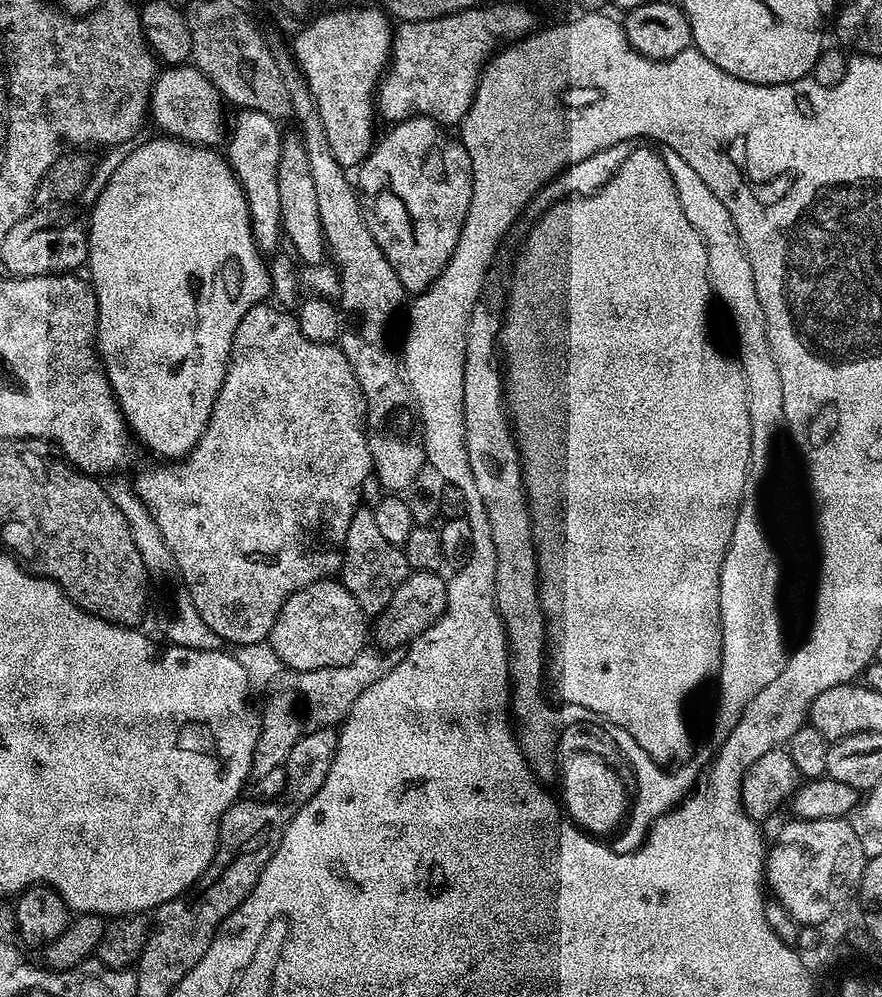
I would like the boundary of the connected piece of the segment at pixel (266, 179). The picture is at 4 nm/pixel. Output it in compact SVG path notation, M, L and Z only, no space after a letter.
M240 110L235 113L236 121L231 121L230 135L226 140L226 159L232 173L244 191L248 203L248 212L252 216L252 233L261 252L271 254L276 243L282 240L280 227L280 207L278 206L278 158L280 157L280 141L277 121L266 114L254 110Z

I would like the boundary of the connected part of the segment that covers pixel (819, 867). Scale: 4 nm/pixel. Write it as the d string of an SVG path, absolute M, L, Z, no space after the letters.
M837 818L834 820L798 820L789 819L789 824L781 830L776 836L776 841L771 841L770 847L766 852L766 884L770 889L771 895L782 906L786 906L786 910L801 926L813 926L822 923L829 915L836 912L853 899L854 893L860 887L860 879L864 873L866 863L866 855L863 852L862 843L858 840L857 834L852 829L851 823L847 819Z

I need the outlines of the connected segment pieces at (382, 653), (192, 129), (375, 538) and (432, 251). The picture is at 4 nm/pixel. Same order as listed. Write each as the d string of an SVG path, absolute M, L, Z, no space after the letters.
M376 646L365 647L364 651L354 658L346 666L330 666L322 670L310 670L309 672L299 673L295 677L295 691L308 703L308 712L306 708L306 720L308 720L313 729L331 728L339 725L348 717L348 711L358 702L362 690L374 686L378 678L387 674L395 664L402 659L401 653L396 650L381 650Z
M185 62L183 64L177 64L175 66L168 66L163 69L157 75L155 82L152 84L152 92L148 96L148 116L150 117L150 124L153 124L157 128L157 133L163 134L165 137L174 140L186 140L189 144L199 144L201 146L218 146L225 141L226 138L226 120L224 124L224 108L226 109L225 101L222 99L220 92L216 89L212 83L210 83L206 77L201 74L200 69L193 66L191 63Z
M361 506L357 508L354 518L350 518L350 530L346 530L342 551L342 582L348 587L350 594L354 594L365 617L379 616L386 610L394 590L398 590L398 586L402 586L402 582L408 577L410 569L403 547L386 542L386 538L382 538L382 533L378 530L378 522L374 522L372 508Z
M411 116L409 120L393 123L389 128L392 129L373 143L372 151L359 165L360 210L370 234L374 234L374 242L378 242L384 257L390 266L394 266L405 293L415 294L426 291L438 279L454 254L454 246L458 246L470 210L472 163L463 143L457 137L455 140L447 136L444 133L447 131L430 118Z

